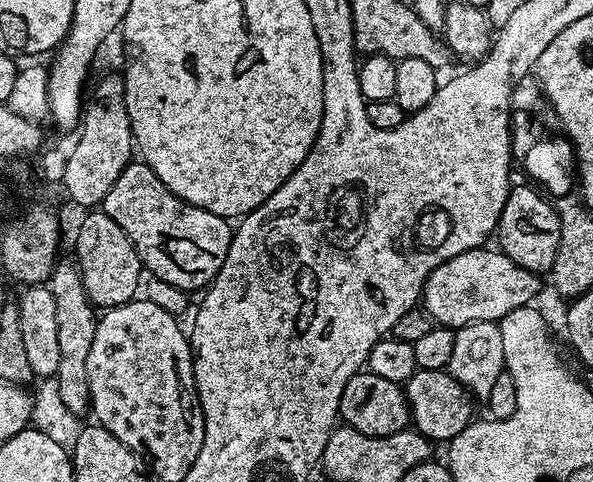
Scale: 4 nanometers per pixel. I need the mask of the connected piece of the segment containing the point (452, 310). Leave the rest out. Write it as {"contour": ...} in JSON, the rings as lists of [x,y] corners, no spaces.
{"contour":[[[489,248],[463,251],[429,273],[423,290],[423,306],[436,324],[448,325],[456,331],[480,321],[500,323],[507,311],[536,302],[542,278],[519,267],[506,253]]]}

